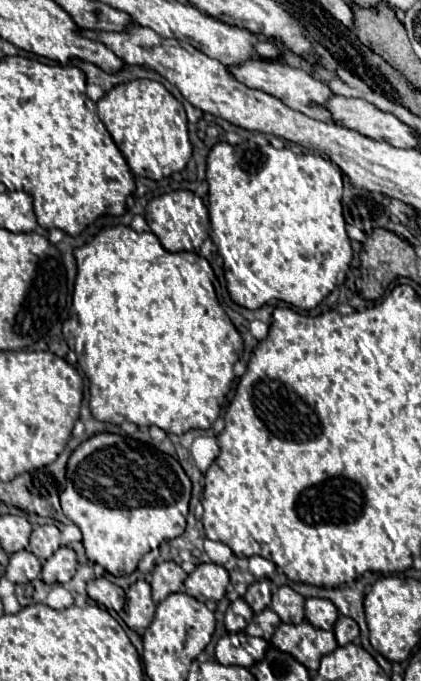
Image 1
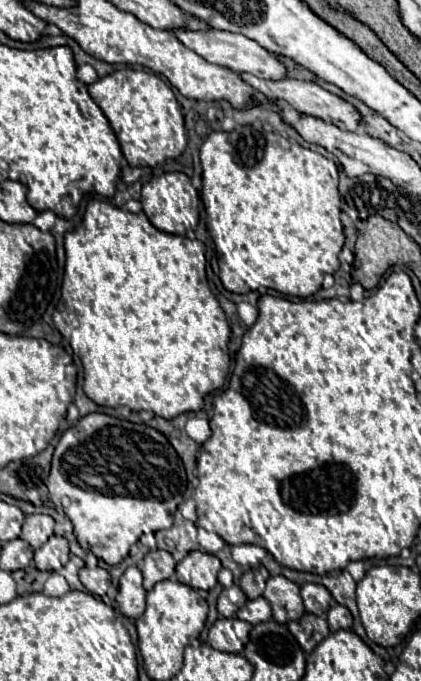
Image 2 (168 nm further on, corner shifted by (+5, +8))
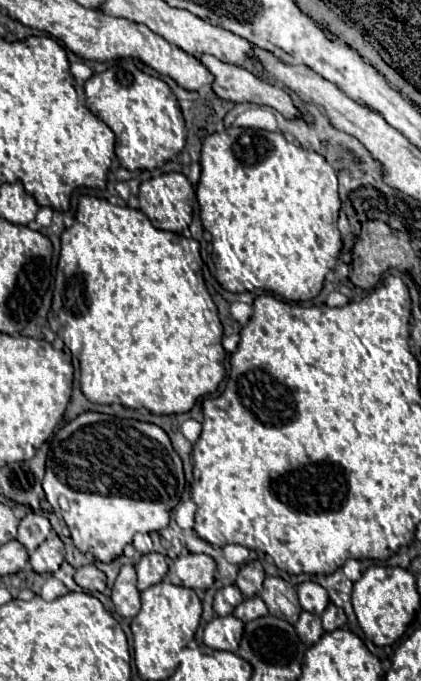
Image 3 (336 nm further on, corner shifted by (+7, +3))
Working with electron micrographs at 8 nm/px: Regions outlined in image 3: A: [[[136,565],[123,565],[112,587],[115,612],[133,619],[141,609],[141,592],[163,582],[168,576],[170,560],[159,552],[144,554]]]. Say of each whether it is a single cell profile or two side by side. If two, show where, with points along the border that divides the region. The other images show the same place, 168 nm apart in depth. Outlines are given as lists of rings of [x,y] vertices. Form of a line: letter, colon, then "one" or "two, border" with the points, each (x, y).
A: two, border (135, 565), (136, 587), (140, 592)

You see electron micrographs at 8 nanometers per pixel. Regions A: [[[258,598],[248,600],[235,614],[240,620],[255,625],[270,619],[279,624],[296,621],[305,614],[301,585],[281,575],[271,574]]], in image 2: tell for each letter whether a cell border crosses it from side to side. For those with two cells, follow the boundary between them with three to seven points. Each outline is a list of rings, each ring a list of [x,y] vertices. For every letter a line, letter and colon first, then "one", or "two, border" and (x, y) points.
A: two, border (261, 596), (269, 603), (273, 618)

